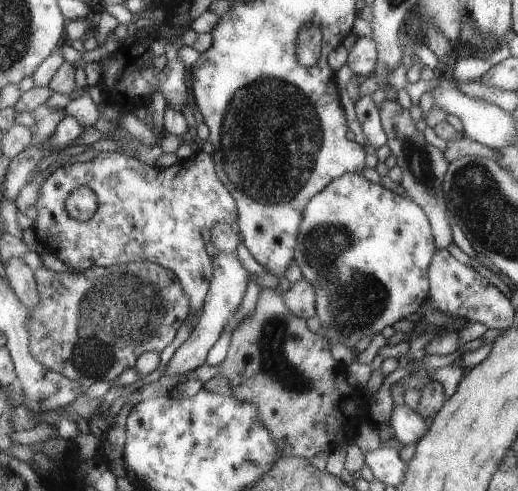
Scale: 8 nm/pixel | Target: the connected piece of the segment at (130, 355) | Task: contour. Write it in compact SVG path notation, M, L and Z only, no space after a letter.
M149 260L93 266L81 273L56 272L41 266L36 276L39 307L30 313L32 353L43 367L76 381L83 390L97 381L112 383L123 371L133 368L146 351L161 353L191 313L192 305L179 276Z

